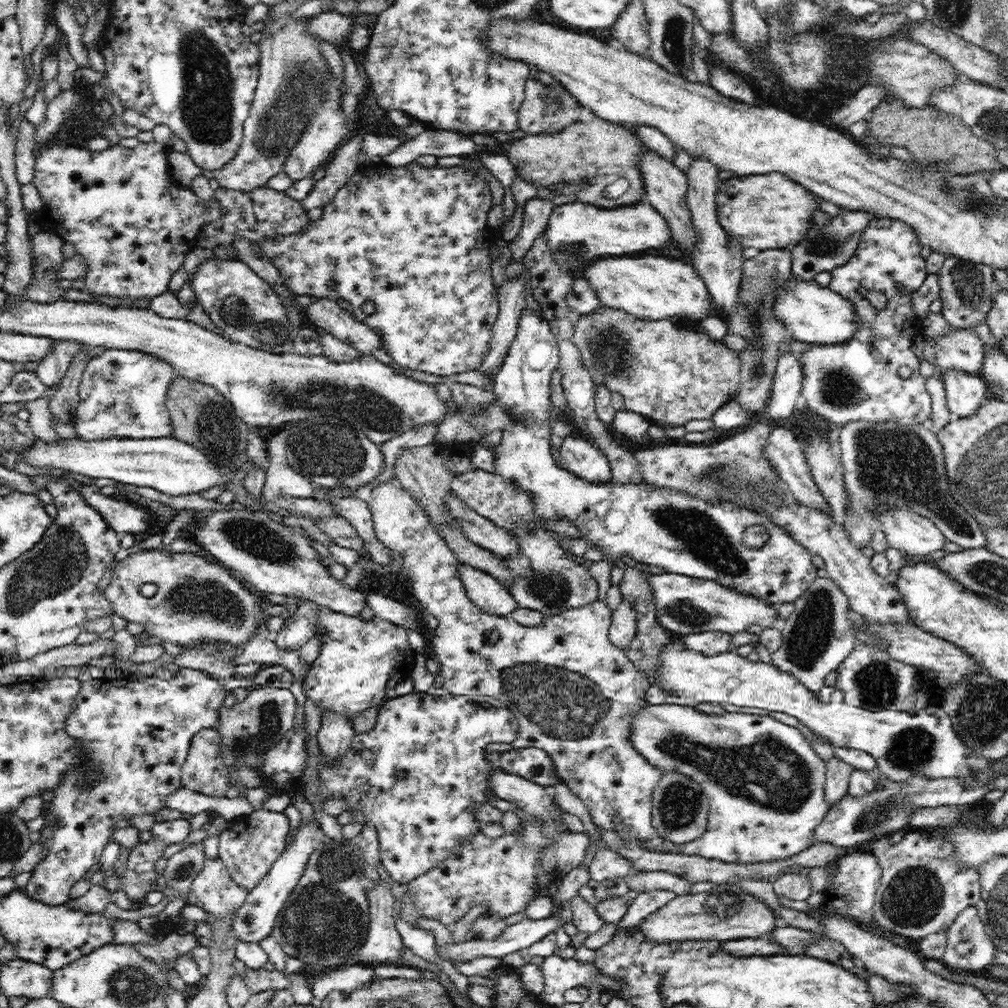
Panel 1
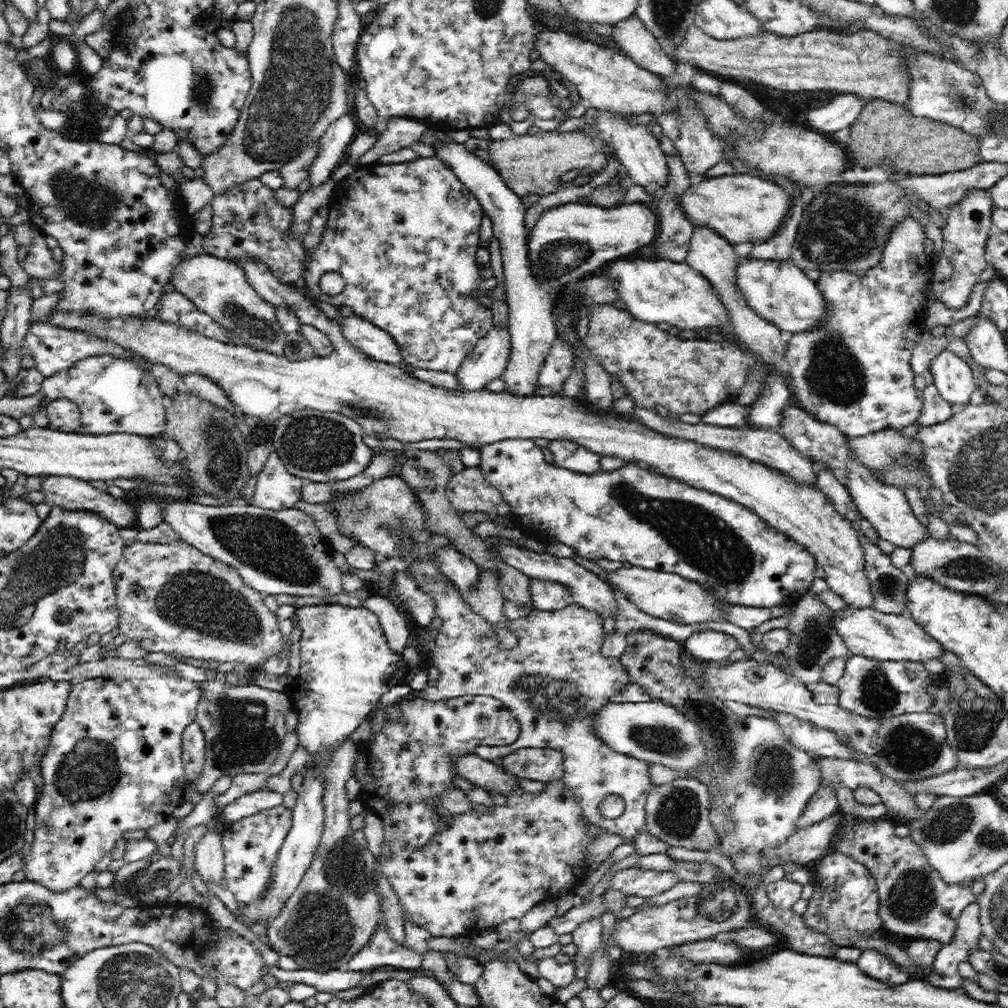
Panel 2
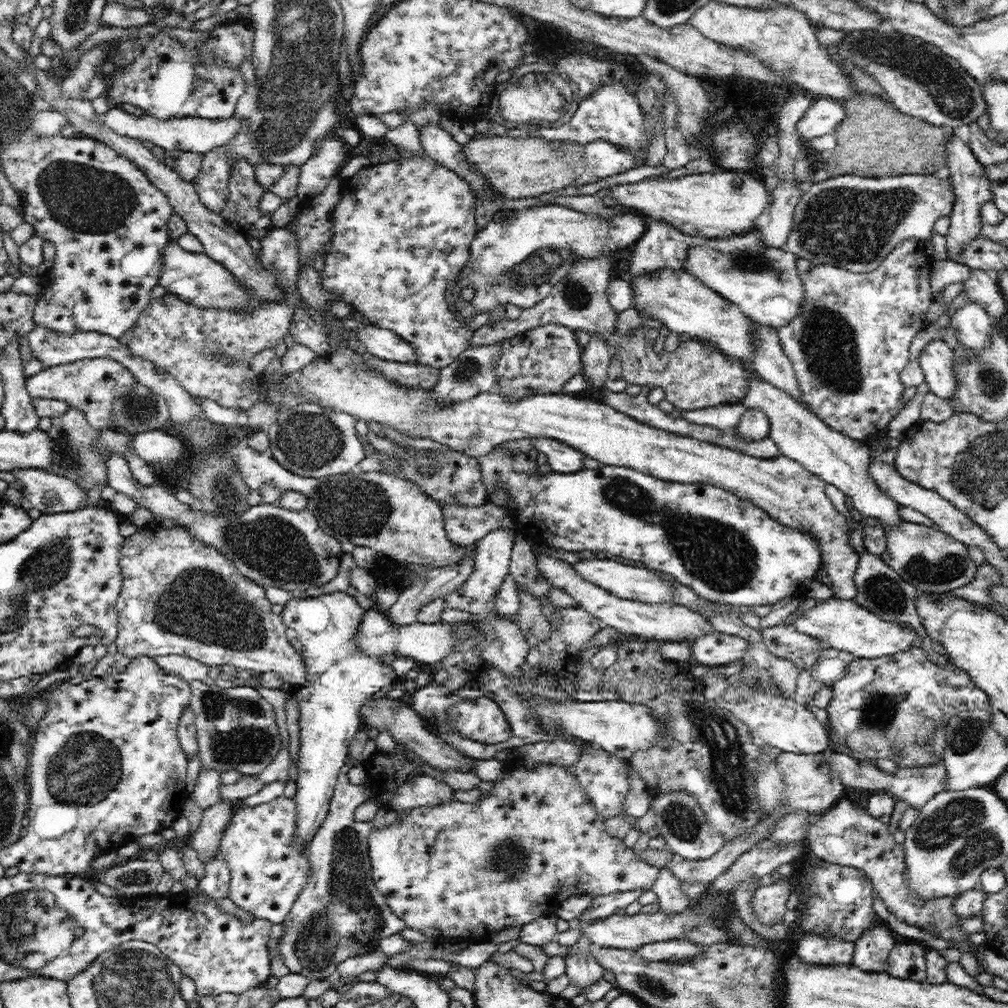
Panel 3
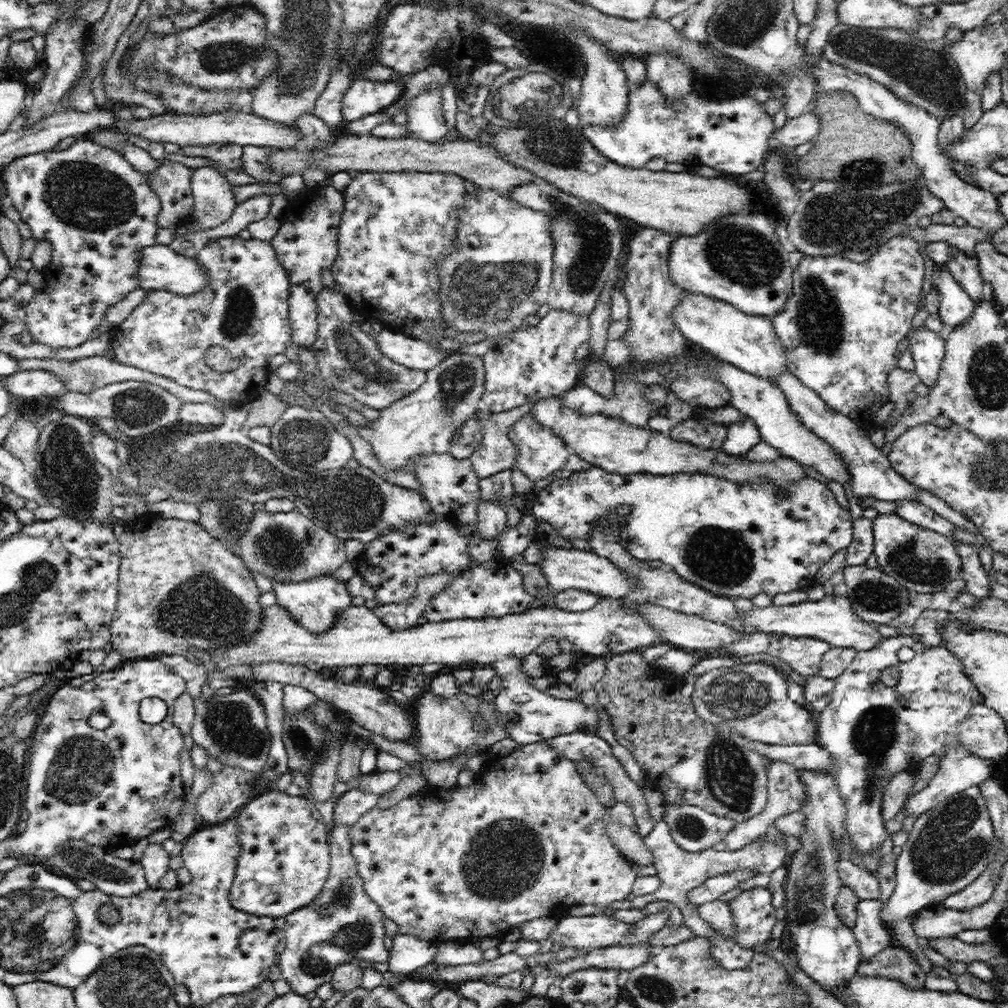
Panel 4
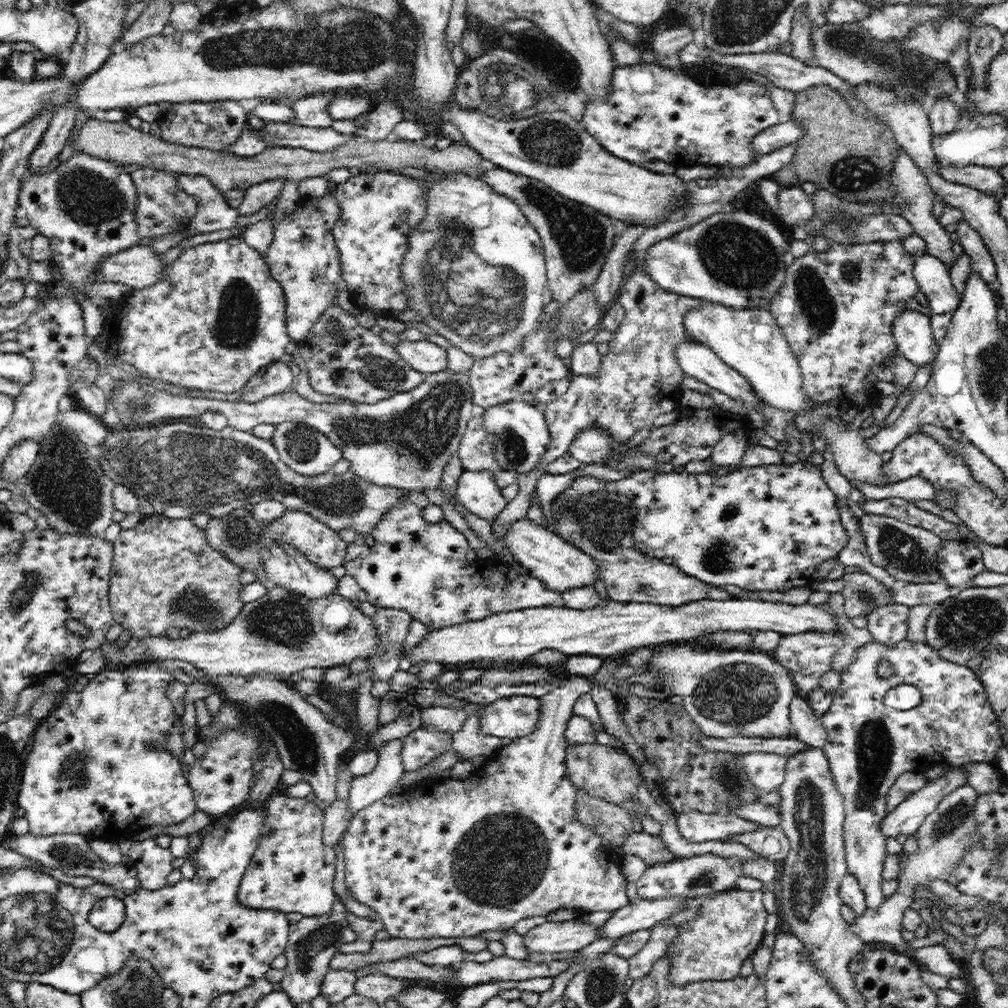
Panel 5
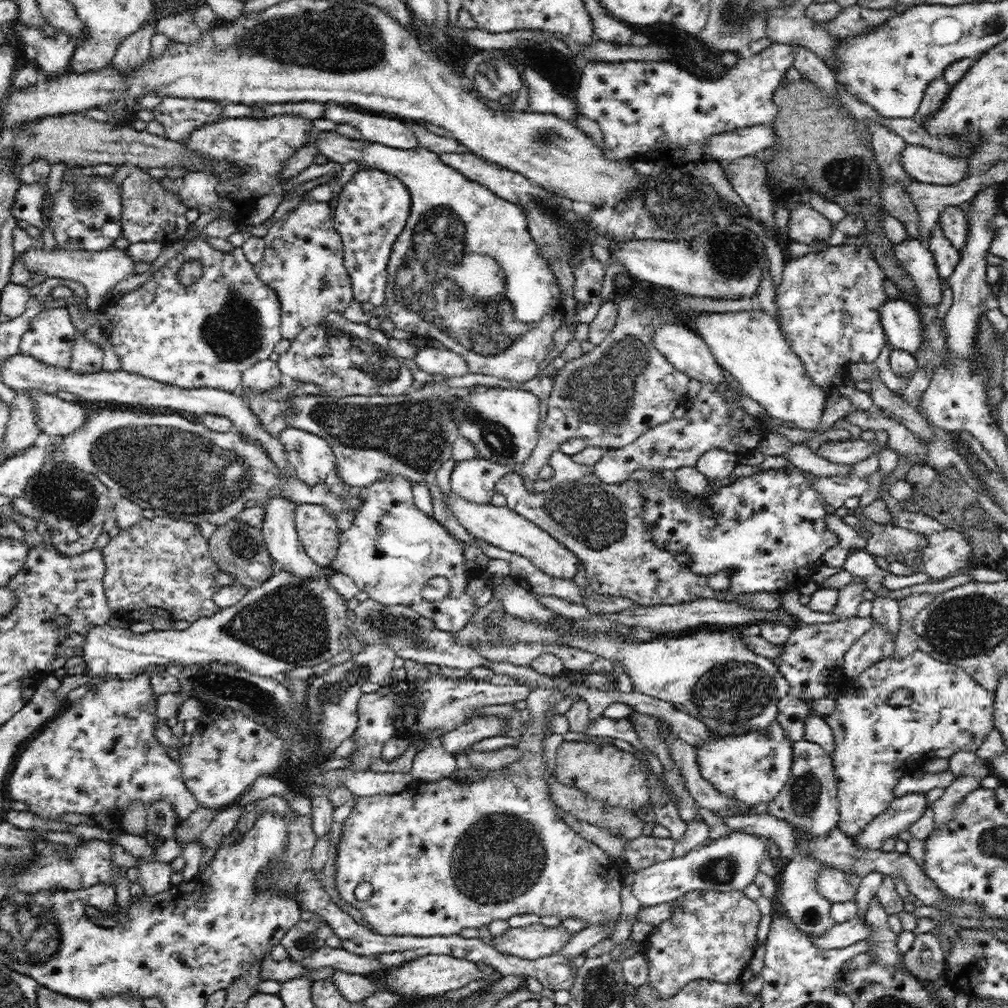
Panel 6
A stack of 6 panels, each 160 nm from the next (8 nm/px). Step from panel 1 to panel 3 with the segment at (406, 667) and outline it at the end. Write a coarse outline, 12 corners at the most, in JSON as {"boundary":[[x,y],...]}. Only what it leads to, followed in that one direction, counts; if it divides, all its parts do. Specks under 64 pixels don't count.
{"boundary":[[294,598],[304,682],[296,857],[326,821],[365,706],[399,680],[359,641],[368,611]]}

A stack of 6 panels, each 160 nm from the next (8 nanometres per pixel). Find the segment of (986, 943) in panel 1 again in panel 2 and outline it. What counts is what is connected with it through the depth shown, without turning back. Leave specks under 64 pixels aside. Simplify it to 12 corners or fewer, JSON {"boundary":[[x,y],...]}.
{"boundary":[[978,903],[958,916],[952,938],[930,966],[929,982],[954,990],[962,962],[980,948]]}

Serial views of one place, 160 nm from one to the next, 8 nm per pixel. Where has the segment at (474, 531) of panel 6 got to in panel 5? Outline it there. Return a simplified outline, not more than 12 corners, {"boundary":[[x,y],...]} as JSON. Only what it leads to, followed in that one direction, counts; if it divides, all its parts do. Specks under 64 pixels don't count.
{"boundary":[[528,517],[504,541],[524,571],[562,594],[604,582],[600,565]]}

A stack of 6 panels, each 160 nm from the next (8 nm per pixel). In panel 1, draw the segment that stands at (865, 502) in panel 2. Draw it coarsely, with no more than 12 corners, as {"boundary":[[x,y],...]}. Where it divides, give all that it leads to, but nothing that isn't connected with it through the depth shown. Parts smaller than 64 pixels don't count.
{"boundary":[[902,507],[879,519],[889,546],[924,557],[949,541]]}

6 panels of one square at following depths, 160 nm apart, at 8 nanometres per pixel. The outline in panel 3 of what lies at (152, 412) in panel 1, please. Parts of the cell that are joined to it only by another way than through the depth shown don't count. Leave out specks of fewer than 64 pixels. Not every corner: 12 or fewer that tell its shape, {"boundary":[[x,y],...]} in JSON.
{"boundary":[[104,357],[42,369],[33,398],[76,408],[94,431],[141,382]]}

